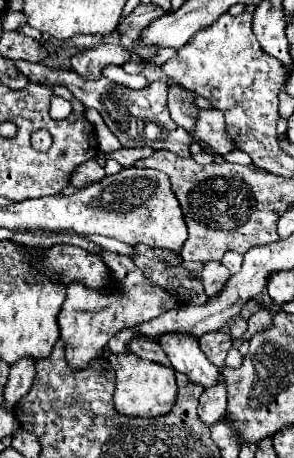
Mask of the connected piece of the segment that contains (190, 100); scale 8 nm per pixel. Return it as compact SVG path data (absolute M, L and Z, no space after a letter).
M168 85L168 107L172 119L184 127L186 131L194 131L196 117L198 117L198 105L194 99L194 91L188 91L180 85Z

